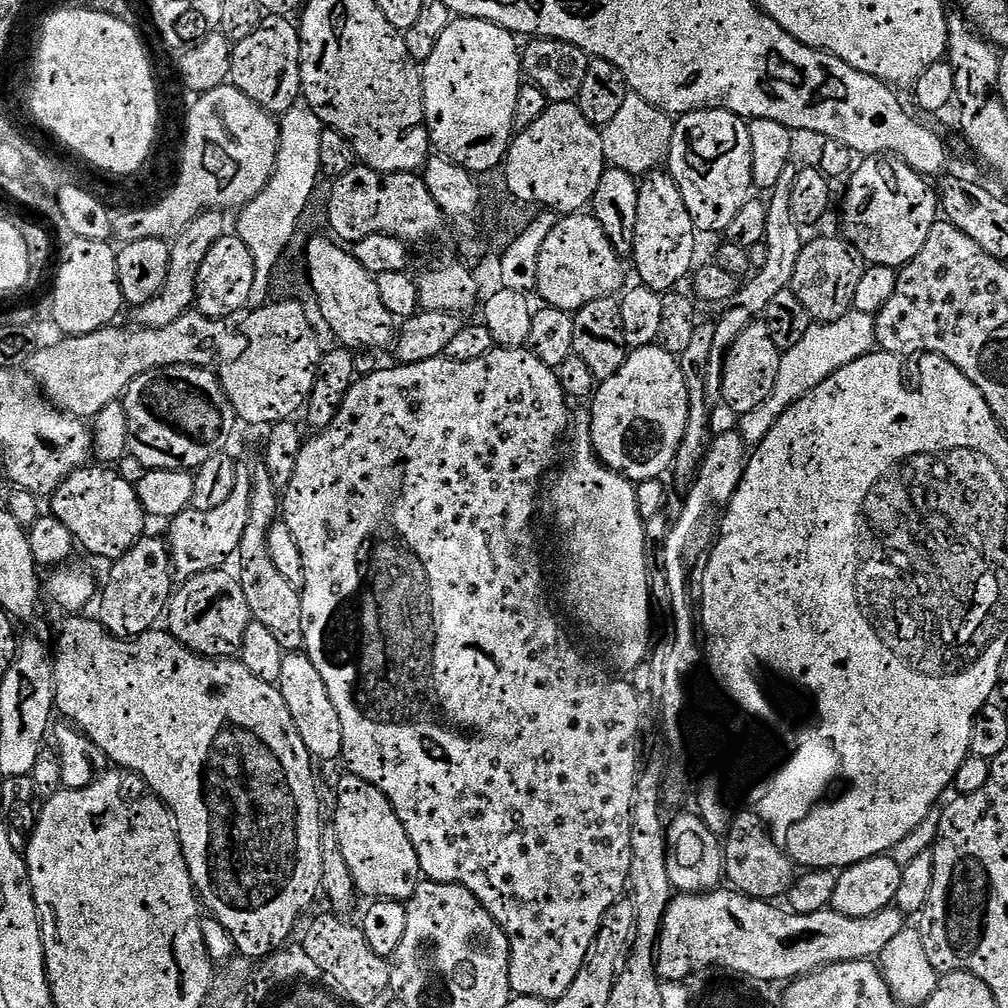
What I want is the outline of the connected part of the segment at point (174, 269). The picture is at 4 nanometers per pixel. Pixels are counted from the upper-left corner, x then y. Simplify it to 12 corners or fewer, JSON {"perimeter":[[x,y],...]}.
{"perimeter":[[200,213],[173,241],[169,280],[139,309],[153,328],[197,303],[196,282],[210,246],[237,215]]}

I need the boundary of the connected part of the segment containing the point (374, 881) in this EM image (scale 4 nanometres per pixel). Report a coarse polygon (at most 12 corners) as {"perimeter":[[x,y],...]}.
{"perimeter":[[361,776],[336,788],[339,851],[357,889],[408,902],[420,859]]}

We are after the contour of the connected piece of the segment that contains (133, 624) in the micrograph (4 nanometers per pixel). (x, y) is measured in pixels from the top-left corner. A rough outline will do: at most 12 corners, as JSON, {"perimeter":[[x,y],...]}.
{"perimeter":[[136,540],[103,585],[112,635],[157,627],[173,599],[167,543]]}

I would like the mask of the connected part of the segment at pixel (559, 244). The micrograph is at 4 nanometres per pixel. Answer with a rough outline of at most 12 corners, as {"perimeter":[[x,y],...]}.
{"perimeter":[[561,215],[538,258],[545,305],[575,313],[625,287],[595,215]]}

